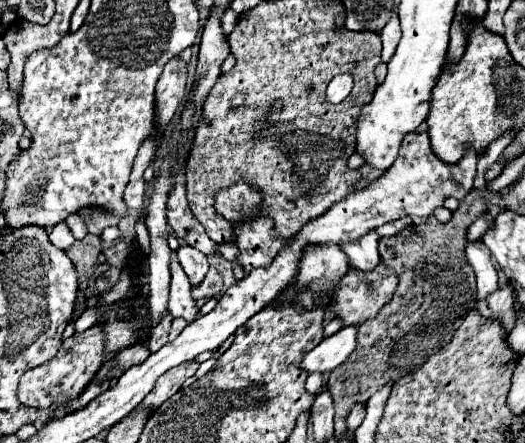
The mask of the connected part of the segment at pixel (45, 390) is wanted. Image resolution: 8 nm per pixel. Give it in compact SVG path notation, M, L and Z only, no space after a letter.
M92 325L84 333L76 333L70 339L66 339L58 351L58 355L40 367L34 367L26 371L18 385L18 399L22 405L38 407L38 409L56 409L60 405L66 405L74 397L78 397L88 381L94 377L94 373L100 369L104 361L104 339L100 333L100 325Z

